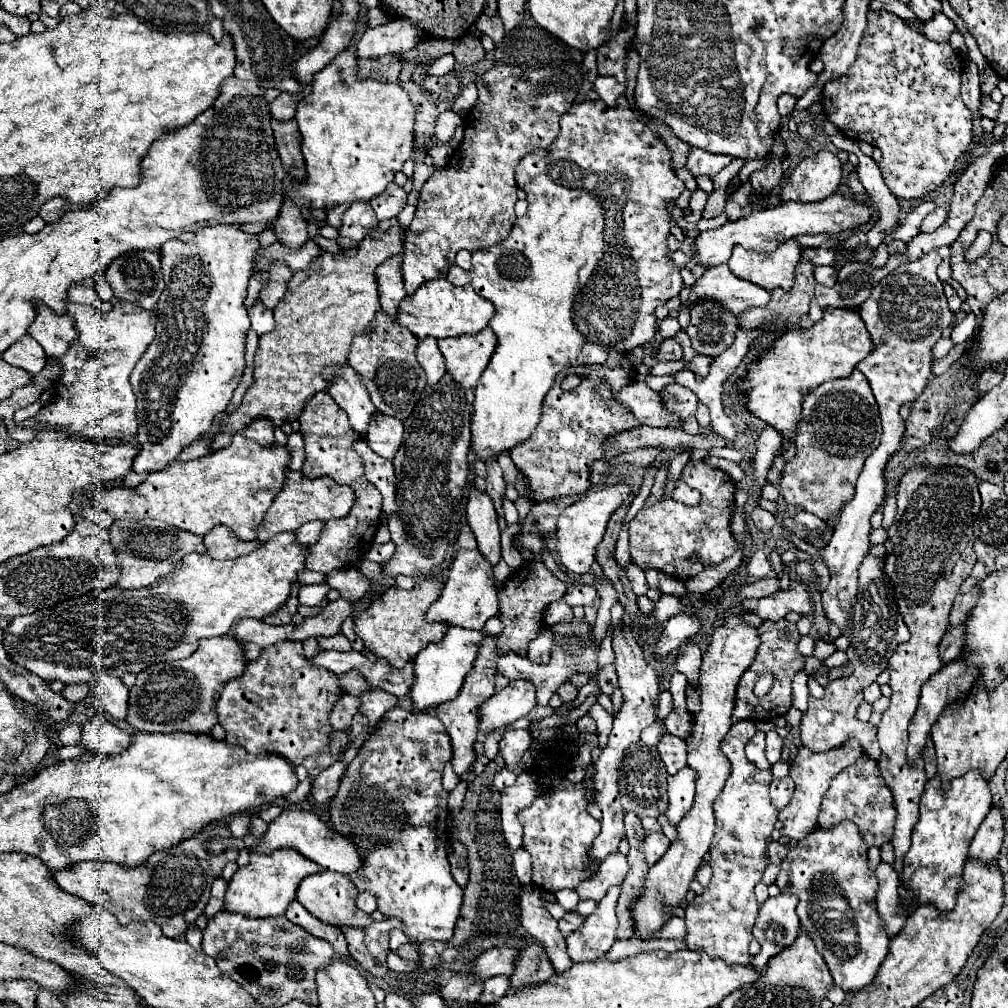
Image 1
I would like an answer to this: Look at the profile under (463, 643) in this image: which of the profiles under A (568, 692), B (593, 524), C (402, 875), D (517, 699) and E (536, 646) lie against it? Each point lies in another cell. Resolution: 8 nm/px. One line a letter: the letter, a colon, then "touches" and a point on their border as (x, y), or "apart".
A: apart
B: apart
C: touches (420, 711)
D: apart
E: apart

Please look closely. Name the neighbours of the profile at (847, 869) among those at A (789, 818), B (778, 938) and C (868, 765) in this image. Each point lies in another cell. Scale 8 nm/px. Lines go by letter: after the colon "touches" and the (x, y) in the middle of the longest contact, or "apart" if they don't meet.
A: touches (806, 835)
B: touches (796, 906)
C: touches (854, 825)

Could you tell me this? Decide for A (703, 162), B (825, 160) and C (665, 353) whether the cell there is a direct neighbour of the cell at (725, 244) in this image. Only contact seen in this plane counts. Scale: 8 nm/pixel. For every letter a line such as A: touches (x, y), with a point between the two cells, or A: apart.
A: apart
B: touches (810, 201)
C: apart

